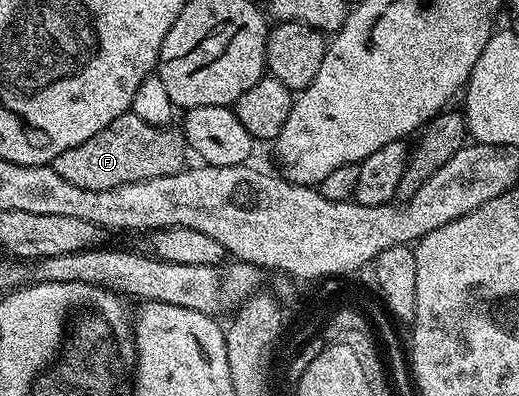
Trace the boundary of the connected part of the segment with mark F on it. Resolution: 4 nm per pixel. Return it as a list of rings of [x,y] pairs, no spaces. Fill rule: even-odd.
[[[132,111],[120,114],[104,130],[96,130],[88,142],[80,142],[80,146],[72,146],[72,150],[64,150],[64,154],[56,154],[53,167],[64,182],[72,182],[72,186],[84,186],[84,190],[112,190],[116,186],[124,186],[132,182],[144,182],[148,178],[160,178],[171,176],[183,171],[187,167],[188,149],[181,131],[173,127],[158,127],[149,125],[143,119],[138,118]]]

